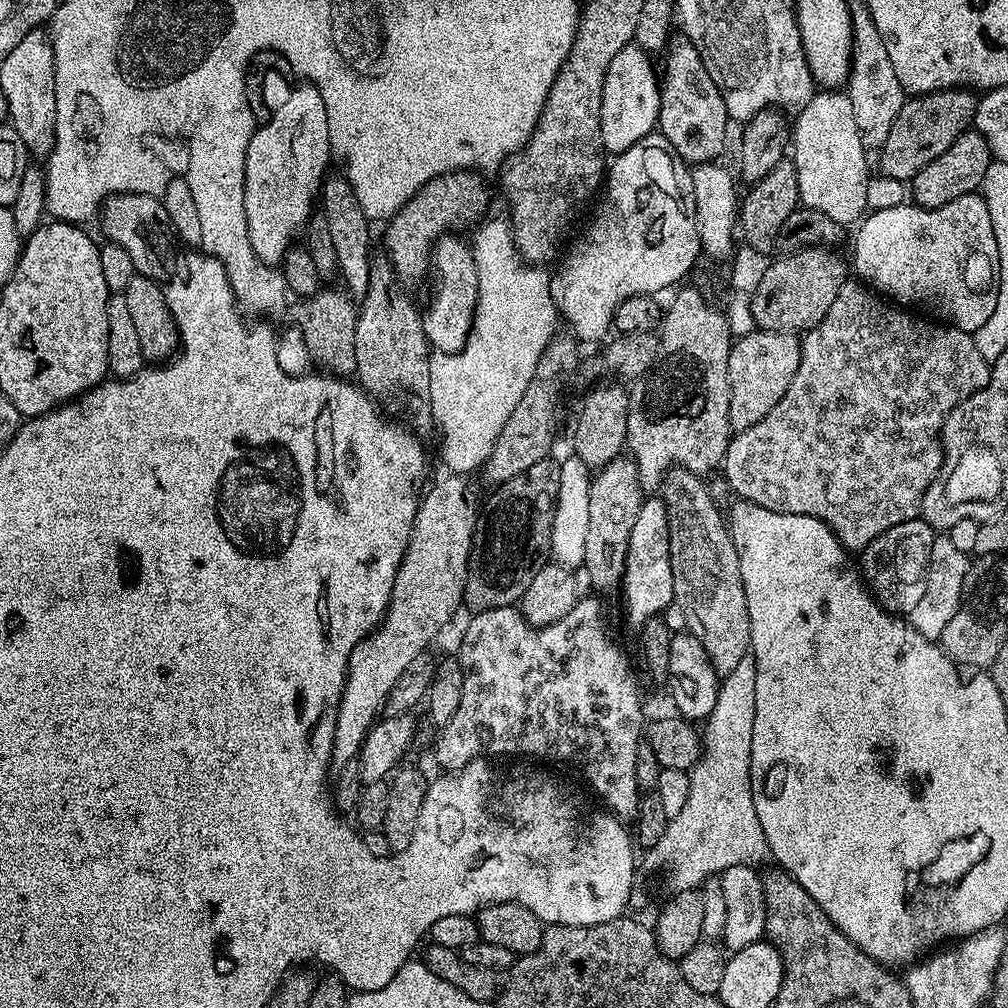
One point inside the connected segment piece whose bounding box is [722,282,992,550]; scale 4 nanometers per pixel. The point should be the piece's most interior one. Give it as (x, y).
(855, 442)

